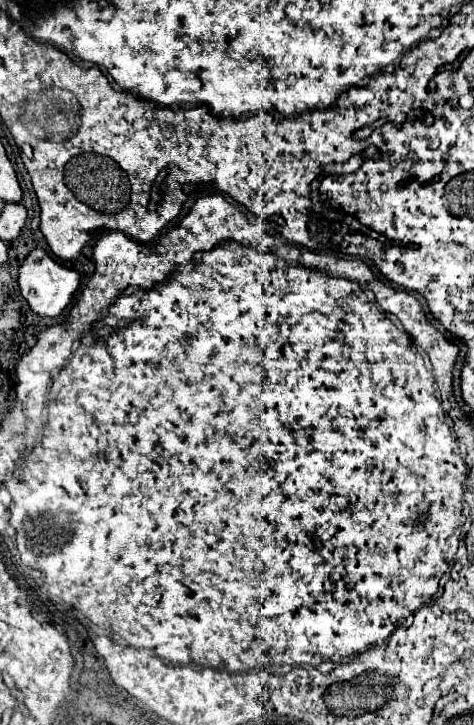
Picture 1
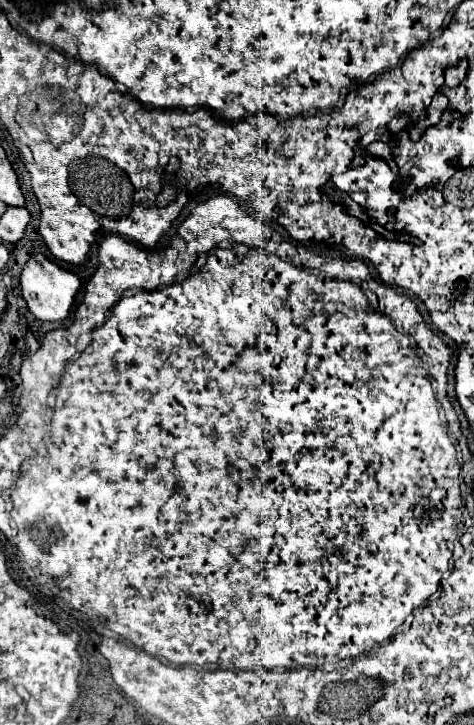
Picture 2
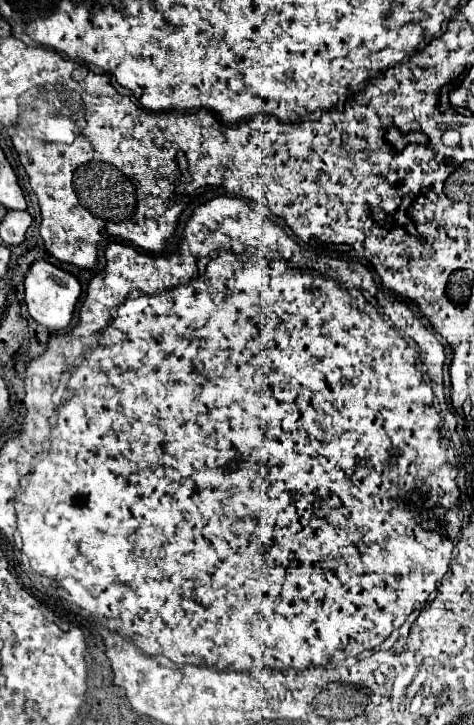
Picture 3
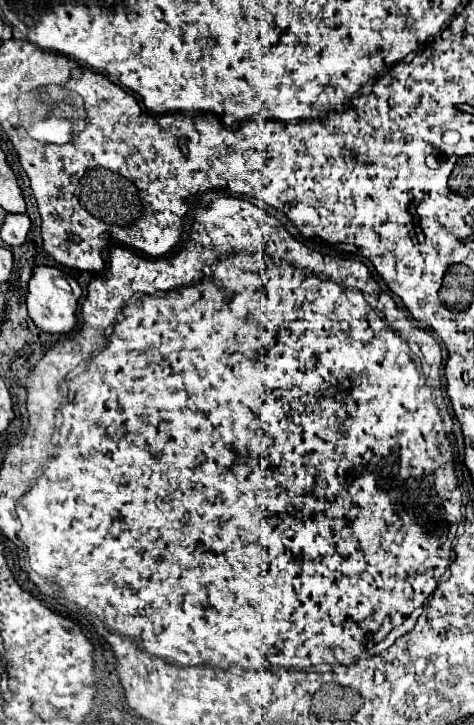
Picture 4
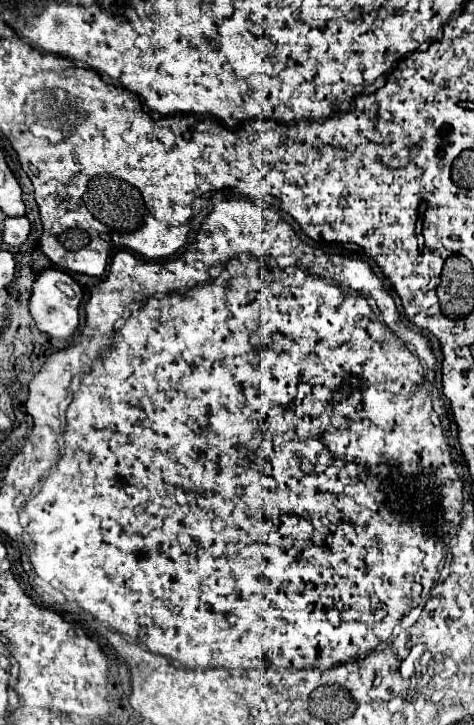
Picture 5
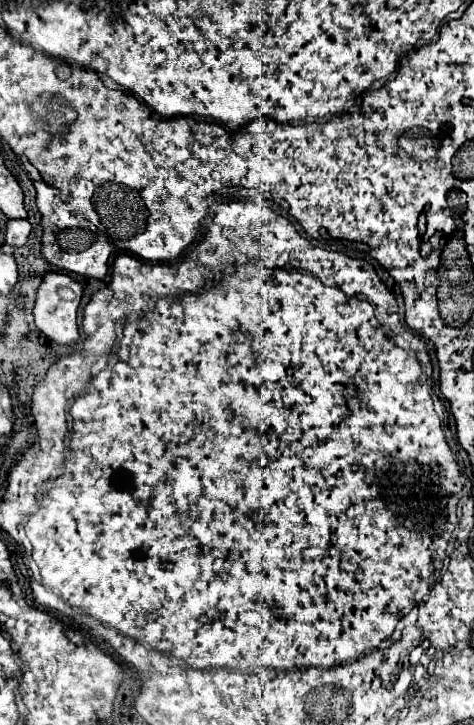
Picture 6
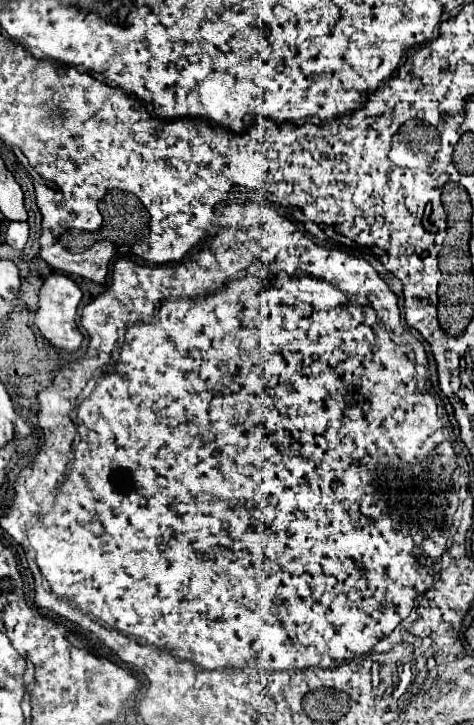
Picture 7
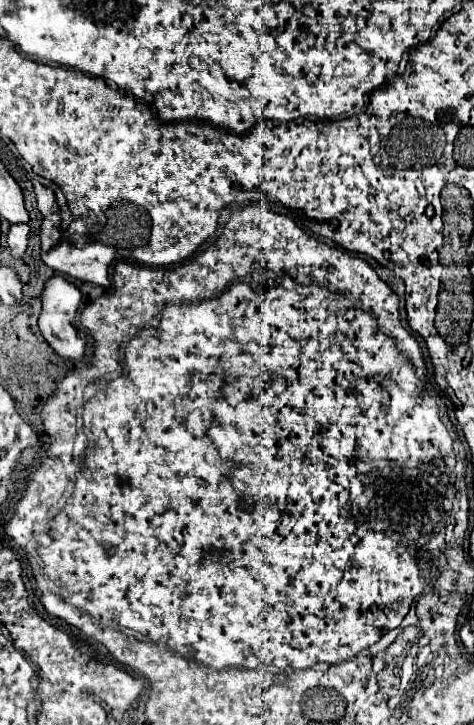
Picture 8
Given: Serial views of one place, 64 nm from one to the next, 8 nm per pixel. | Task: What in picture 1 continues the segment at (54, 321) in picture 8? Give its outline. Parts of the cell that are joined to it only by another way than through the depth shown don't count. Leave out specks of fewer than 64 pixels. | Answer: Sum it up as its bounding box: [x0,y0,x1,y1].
[18,248,80,318]

